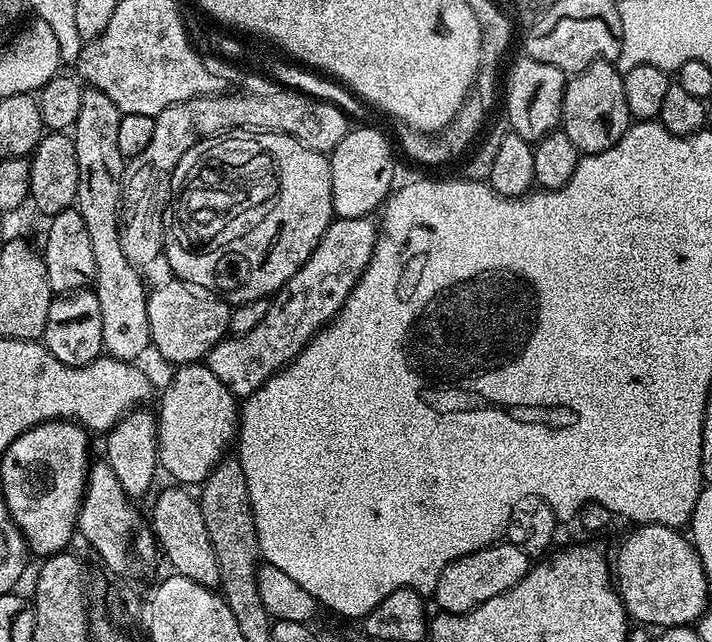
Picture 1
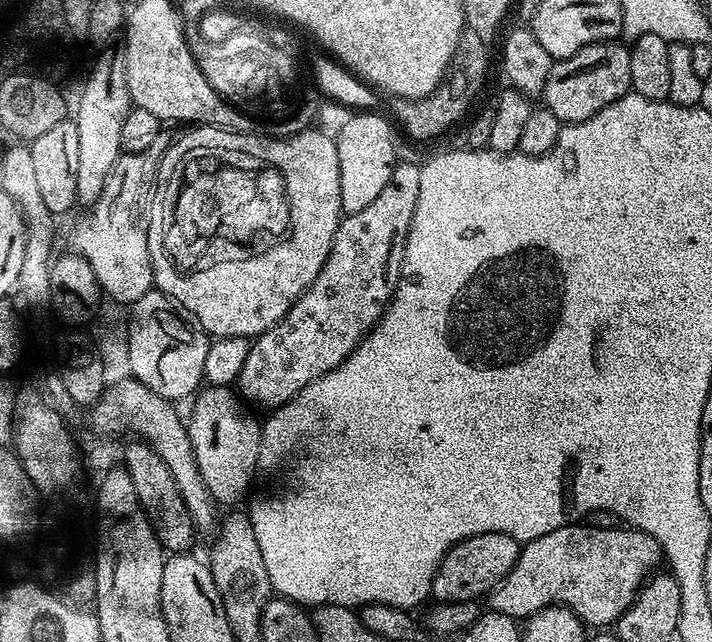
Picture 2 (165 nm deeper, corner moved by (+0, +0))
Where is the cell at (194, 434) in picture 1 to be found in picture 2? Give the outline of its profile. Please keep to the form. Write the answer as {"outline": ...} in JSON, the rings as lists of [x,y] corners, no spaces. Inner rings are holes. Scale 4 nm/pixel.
{"outline":[[[208,386],[191,401],[192,417],[187,417],[186,420],[188,437],[194,450],[194,458],[198,462],[198,470],[202,474],[202,482],[206,482],[213,500],[220,506],[239,505],[236,503],[244,495],[249,495],[248,487],[260,468],[262,424],[259,419],[256,421],[257,413],[251,407],[244,406],[244,409],[240,409],[239,403],[241,401],[231,387]]]}

